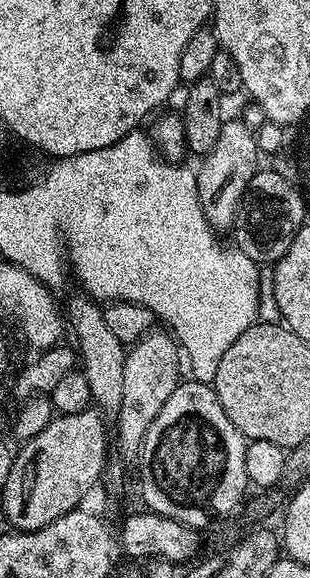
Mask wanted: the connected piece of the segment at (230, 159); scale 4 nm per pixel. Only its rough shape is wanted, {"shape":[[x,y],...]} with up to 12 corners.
{"shape":[[224,120],[196,170],[215,231],[232,228],[258,170],[254,132]]}

